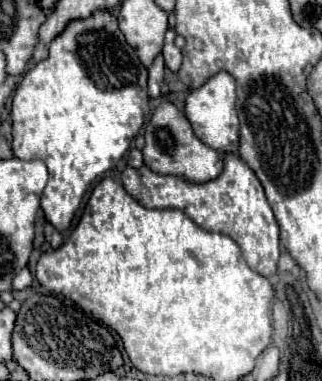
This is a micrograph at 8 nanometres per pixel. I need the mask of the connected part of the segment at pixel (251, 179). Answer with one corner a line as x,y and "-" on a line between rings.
226,153
222,157
222,163
224,163
222,173
216,179
200,185
188,183
186,179
174,175
158,175
148,167
140,169
126,167
122,171
122,185
130,193
130,197
136,199
142,207
180,209
198,227
232,237
240,245
242,255
250,265
250,269
258,271
260,275
272,277
278,269
278,257
280,257
280,227
272,213
272,207
266,201
258,177
238,155

